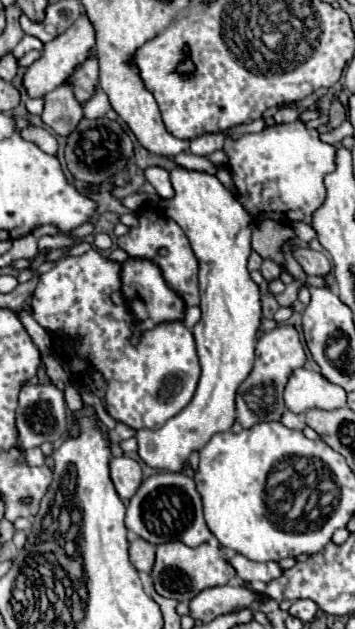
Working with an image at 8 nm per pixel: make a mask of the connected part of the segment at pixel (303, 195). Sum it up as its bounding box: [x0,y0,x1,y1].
[222,120,336,224]

